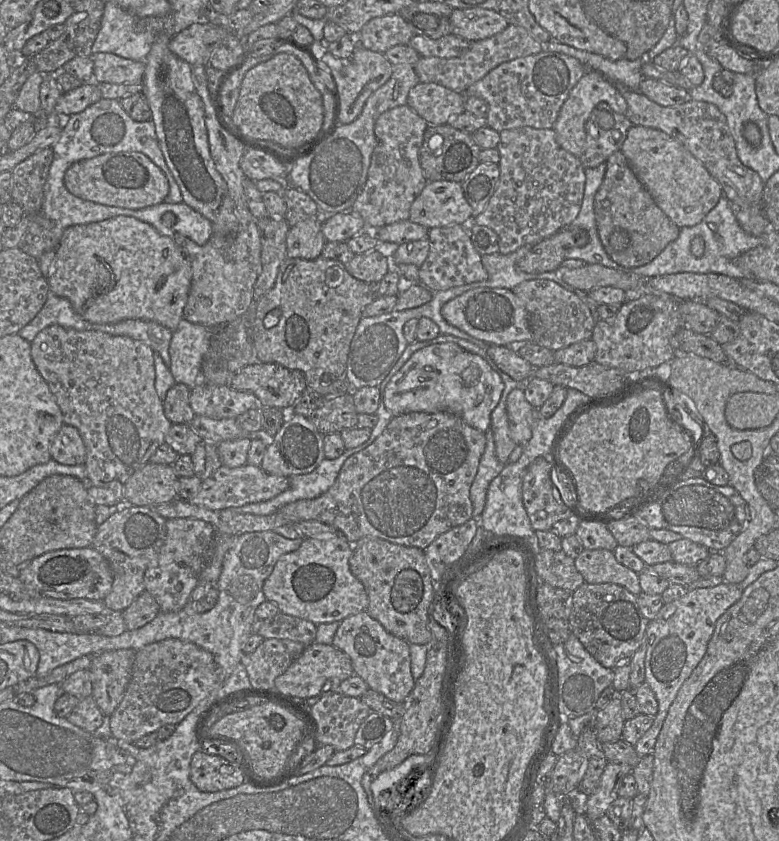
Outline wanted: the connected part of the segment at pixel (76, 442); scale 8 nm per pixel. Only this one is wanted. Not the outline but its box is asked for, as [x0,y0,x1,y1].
[50,424,86,465]

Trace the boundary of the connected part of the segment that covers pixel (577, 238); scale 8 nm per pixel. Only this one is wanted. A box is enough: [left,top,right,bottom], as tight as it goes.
[516,228,588,273]

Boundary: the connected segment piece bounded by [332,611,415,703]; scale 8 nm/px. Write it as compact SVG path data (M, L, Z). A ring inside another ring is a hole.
M366 611L340 621L332 645L349 656L354 674L363 679L371 690L389 700L403 703L414 688L409 643L387 632Z

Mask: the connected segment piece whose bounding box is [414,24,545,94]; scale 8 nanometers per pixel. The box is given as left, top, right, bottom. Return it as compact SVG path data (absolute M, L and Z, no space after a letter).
M510 24L503 31L490 38L469 42L471 42L469 49L459 57L421 57L414 65L419 81L423 83L436 83L464 94L471 85L482 79L498 65L517 58L538 54L545 48L526 29Z

